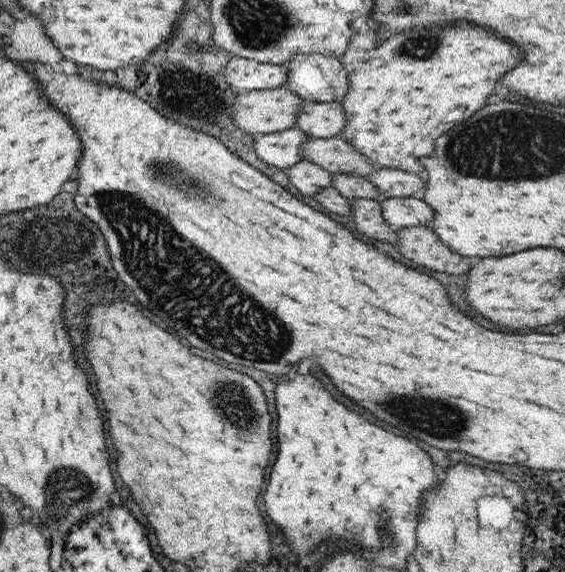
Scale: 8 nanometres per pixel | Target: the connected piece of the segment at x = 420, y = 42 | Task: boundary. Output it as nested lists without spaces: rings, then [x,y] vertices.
[[[457,23],[457,25],[451,25],[451,27],[437,25],[437,27],[435,27],[435,41],[433,41],[433,27],[427,27],[427,29],[425,29],[425,26],[423,26],[423,29],[413,28],[402,31],[402,33],[397,31],[397,33],[393,33],[385,38],[379,44],[379,47],[375,48],[375,51],[368,58],[369,61],[365,61],[365,63],[362,61],[356,68],[348,72],[349,87],[347,94],[338,100],[341,107],[343,107],[343,111],[345,111],[347,125],[345,125],[345,129],[343,129],[343,135],[339,133],[338,136],[345,137],[354,148],[361,151],[361,155],[365,153],[365,157],[371,159],[372,164],[377,165],[379,168],[399,169],[399,167],[401,167],[401,169],[405,169],[405,171],[408,172],[416,171],[416,173],[421,173],[422,167],[415,163],[413,159],[429,157],[433,137],[439,137],[441,133],[453,129],[455,125],[459,125],[461,121],[465,121],[469,115],[473,115],[475,111],[479,111],[479,109],[485,105],[487,97],[493,93],[493,85],[499,81],[499,77],[501,77],[507,69],[513,69],[513,67],[521,61],[521,55],[523,55],[521,49],[517,49],[515,45],[511,45],[511,43],[507,43],[505,39],[497,37],[495,33],[485,31],[483,27],[477,27],[477,25],[471,27],[471,25],[467,25],[467,23]]]

